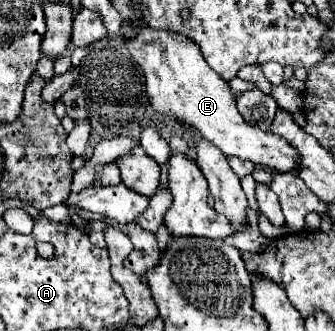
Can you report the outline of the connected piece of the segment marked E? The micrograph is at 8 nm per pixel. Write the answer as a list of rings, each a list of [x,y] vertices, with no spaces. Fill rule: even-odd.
[[[141,23],[139,29],[135,29],[135,37],[127,39],[125,45],[145,71],[147,95],[153,111],[175,117],[197,129],[203,139],[211,141],[227,157],[235,155],[263,167],[271,167],[279,173],[287,173],[297,167],[295,149],[291,149],[287,141],[243,121],[235,107],[235,95],[217,73],[207,69],[207,61],[203,61],[203,53],[199,53],[199,45],[195,45],[195,41],[179,33],[169,33],[167,29],[155,31],[153,27]]]

